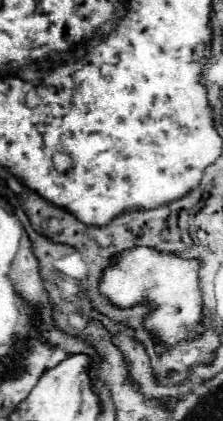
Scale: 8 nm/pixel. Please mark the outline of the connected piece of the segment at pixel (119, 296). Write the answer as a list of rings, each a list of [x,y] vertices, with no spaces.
[[[134,246],[134,248],[122,250],[116,256],[112,256],[112,264],[106,266],[102,276],[100,276],[98,292],[102,296],[106,296],[118,308],[132,308],[136,304],[148,304],[148,314],[144,318],[144,326],[150,332],[156,354],[162,354],[170,346],[176,346],[178,342],[192,340],[192,338],[200,336],[202,318],[204,318],[202,316],[204,300],[202,300],[202,292],[200,292],[200,286],[198,286],[200,266],[202,266],[202,262],[196,260],[196,258],[182,258],[178,254],[160,252],[160,250],[148,248],[148,246]]]

